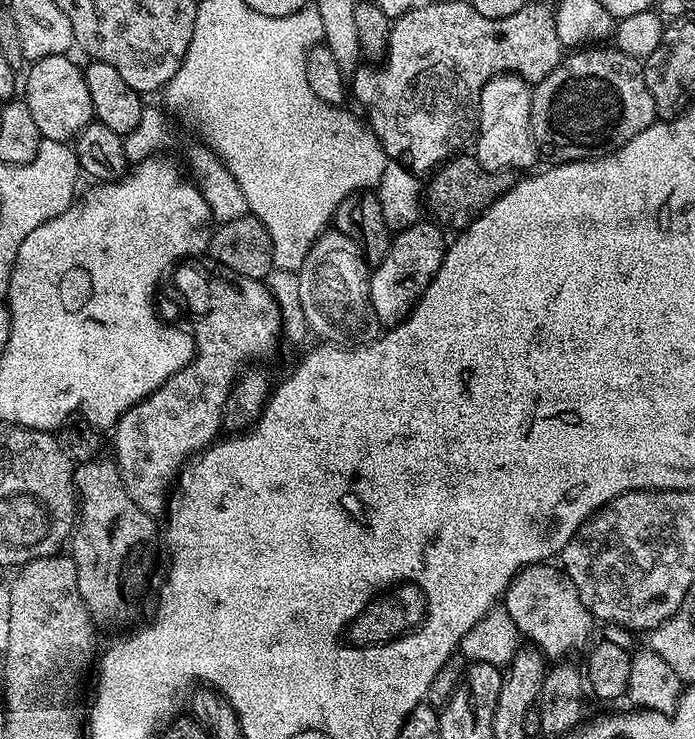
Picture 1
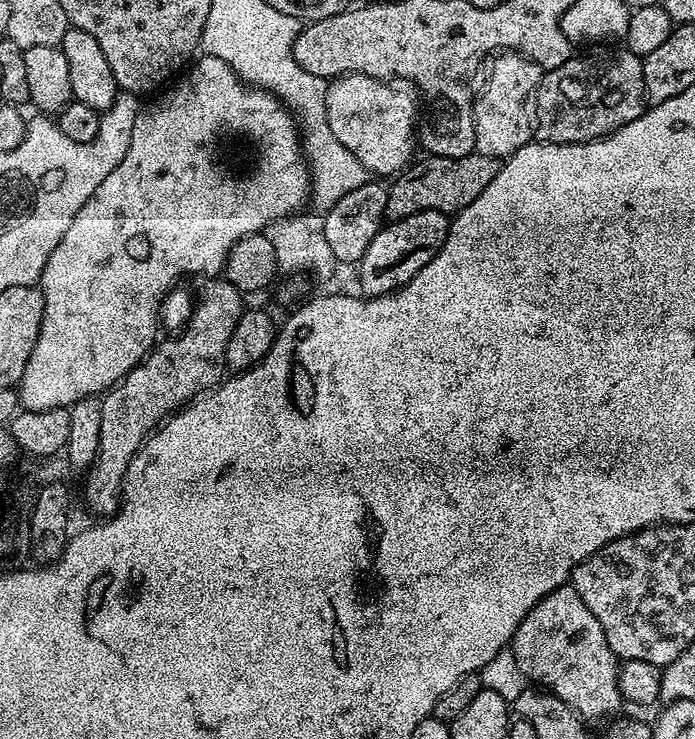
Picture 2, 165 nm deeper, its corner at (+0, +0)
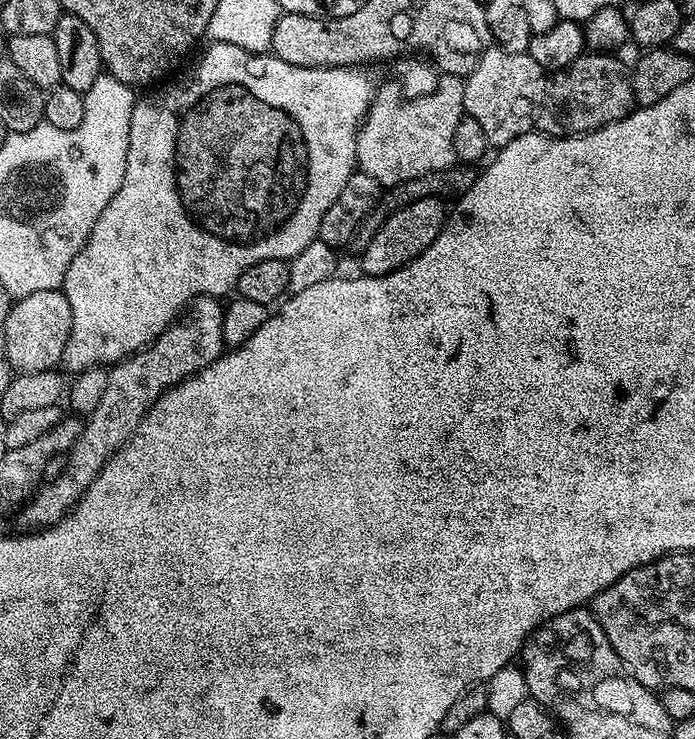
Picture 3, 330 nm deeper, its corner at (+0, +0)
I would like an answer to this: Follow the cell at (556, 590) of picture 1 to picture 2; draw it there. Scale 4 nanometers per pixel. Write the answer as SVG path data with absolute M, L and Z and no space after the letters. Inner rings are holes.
M565 586L546 594L522 618L518 630L512 636L510 651L522 666L522 674L528 677L533 685L554 693L562 702L566 702L585 721L600 720L603 716L612 716L622 705L618 678L620 670L618 658L610 650L606 642L606 634L602 634L602 626L598 626L598 618L586 610L586 602L578 598L578 594L570 586Z

